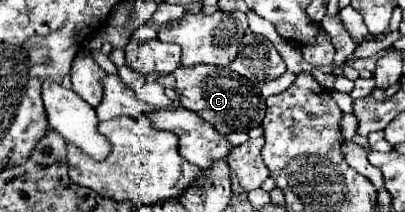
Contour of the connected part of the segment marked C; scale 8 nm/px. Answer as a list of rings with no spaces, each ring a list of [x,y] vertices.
[[[177,67],[173,73],[161,77],[159,83],[163,87],[171,87],[185,109],[211,123],[221,135],[229,135],[233,131],[249,131],[251,127],[261,125],[265,117],[265,97],[261,95],[261,83],[253,83],[251,79],[237,75],[231,71],[231,67]]]

